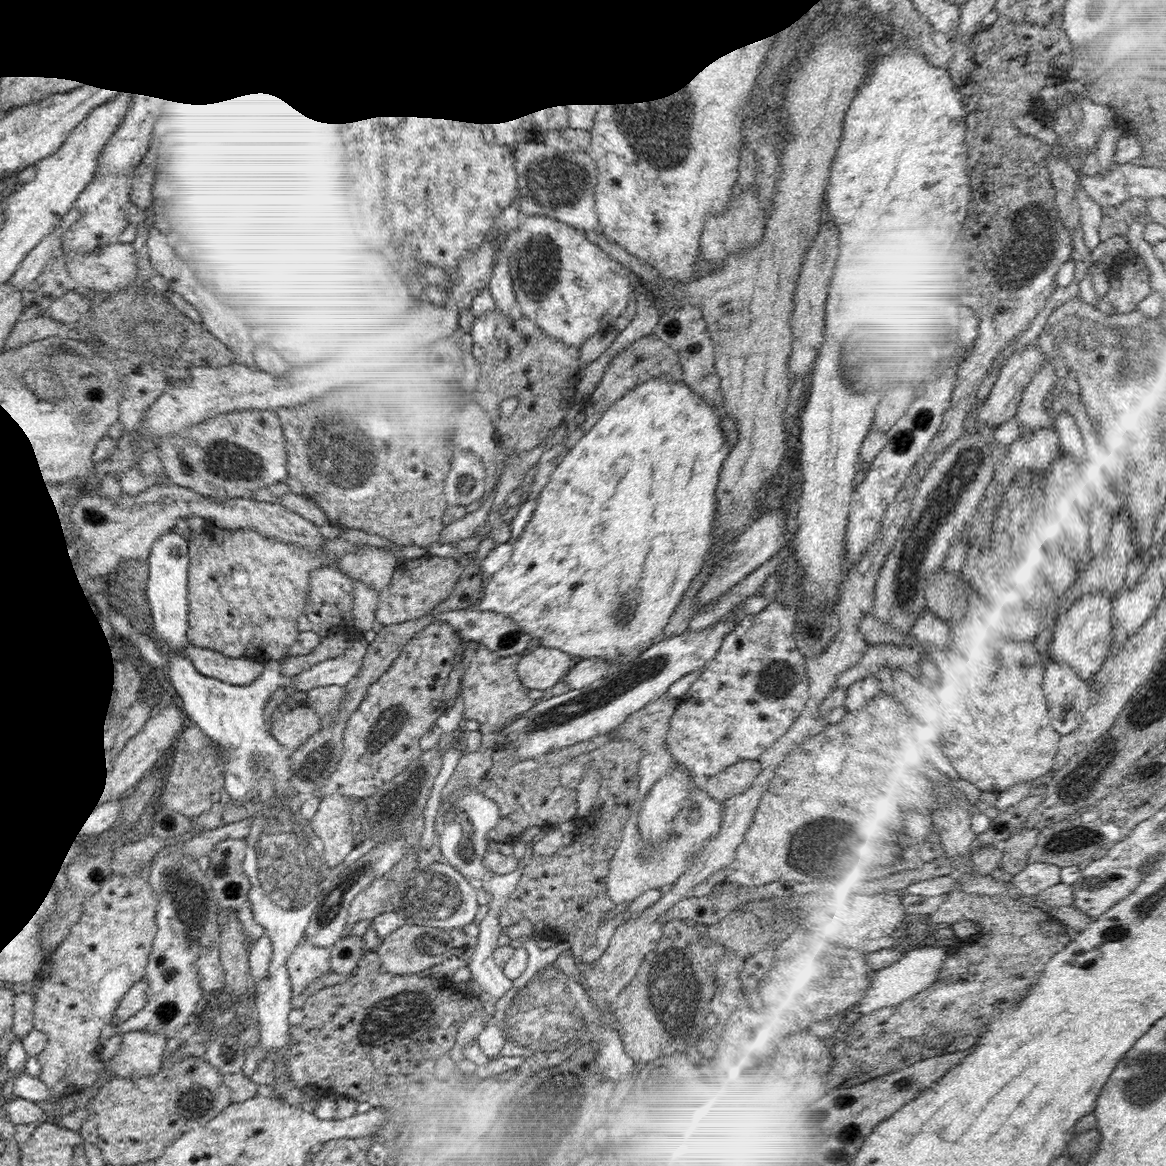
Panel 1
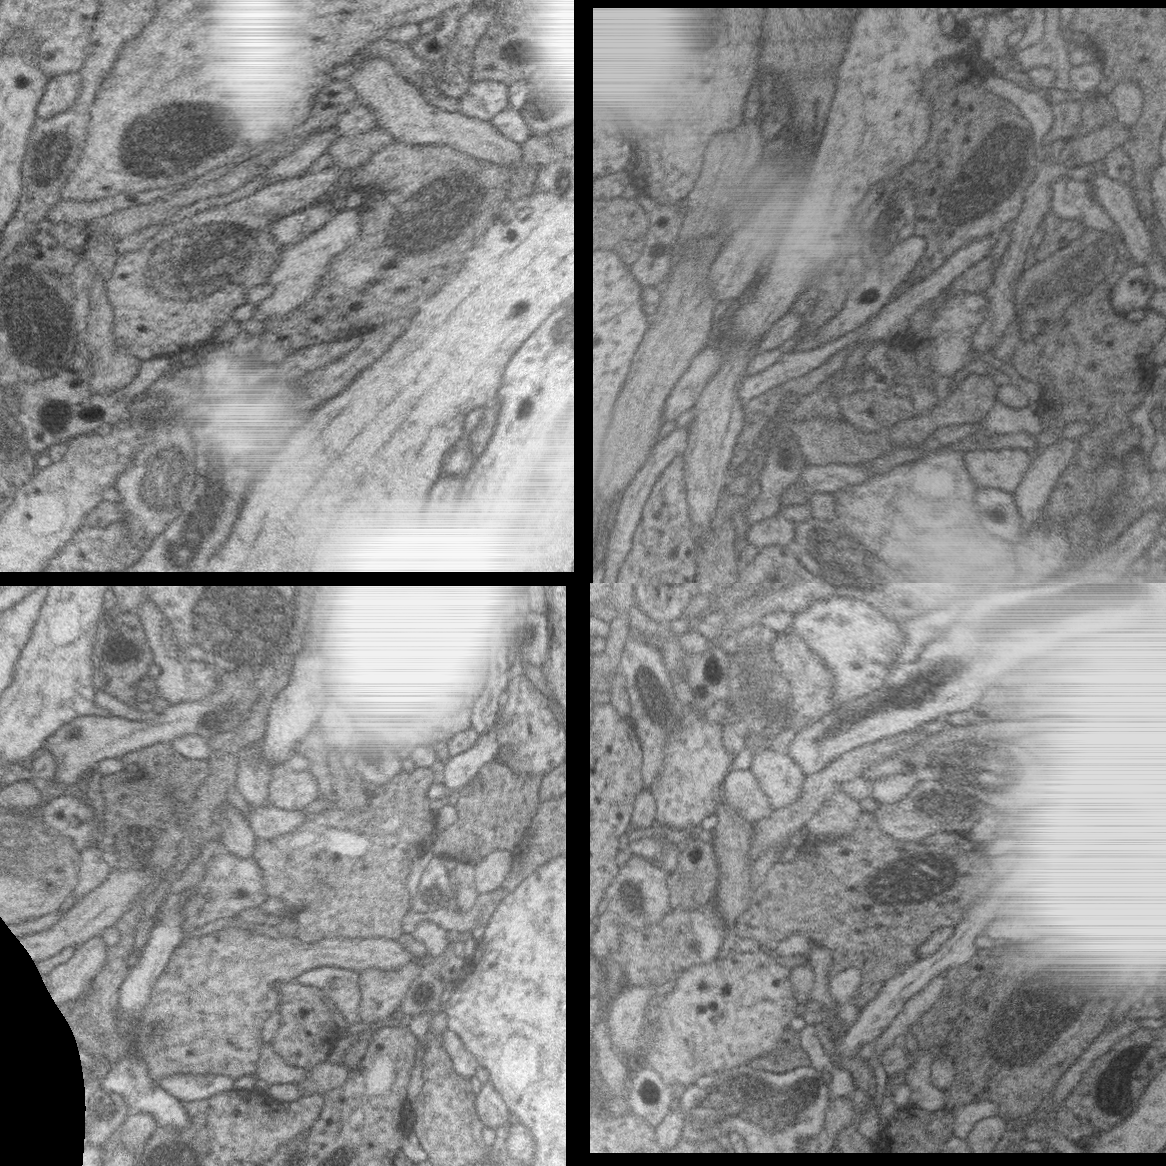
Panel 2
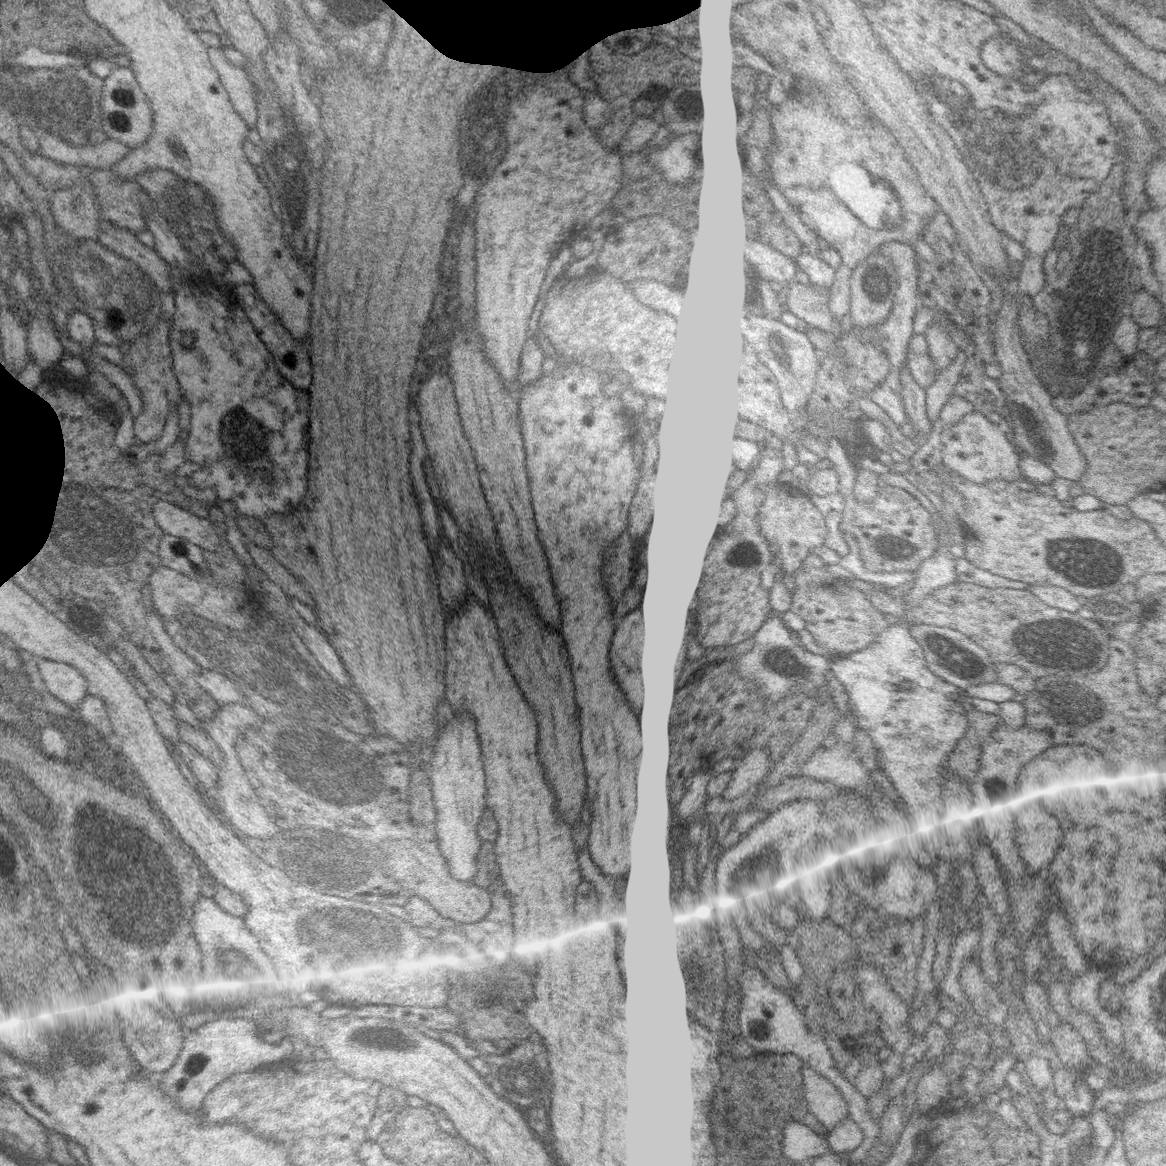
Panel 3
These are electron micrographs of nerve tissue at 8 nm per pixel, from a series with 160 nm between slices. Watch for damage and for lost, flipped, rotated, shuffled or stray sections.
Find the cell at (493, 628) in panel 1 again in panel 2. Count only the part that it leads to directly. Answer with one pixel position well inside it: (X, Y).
(464, 1064)

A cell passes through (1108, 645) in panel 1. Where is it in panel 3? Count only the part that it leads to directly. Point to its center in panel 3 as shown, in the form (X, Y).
(174, 520)

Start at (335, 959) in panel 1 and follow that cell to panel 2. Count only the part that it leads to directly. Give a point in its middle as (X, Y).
(835, 821)

